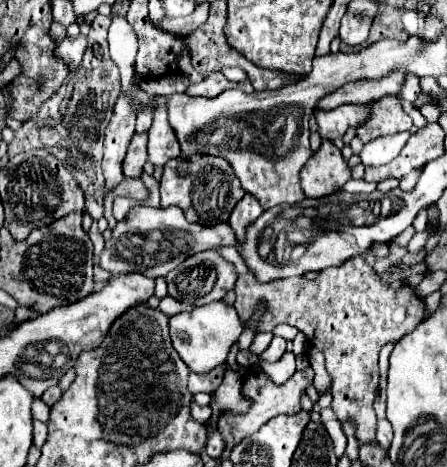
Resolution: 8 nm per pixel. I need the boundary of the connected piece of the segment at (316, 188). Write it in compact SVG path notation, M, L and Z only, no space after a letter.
M324 140L320 150L304 164L300 180L306 198L324 198L350 180L350 170L340 150L330 140Z

